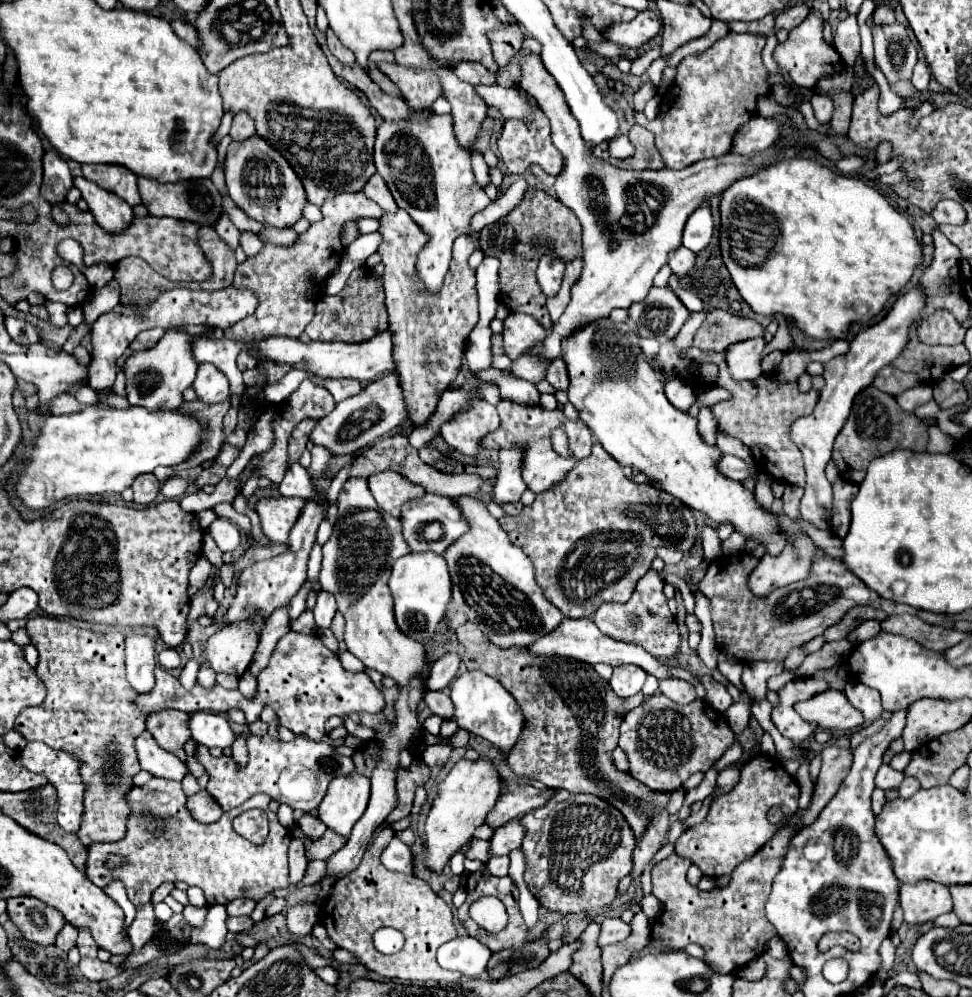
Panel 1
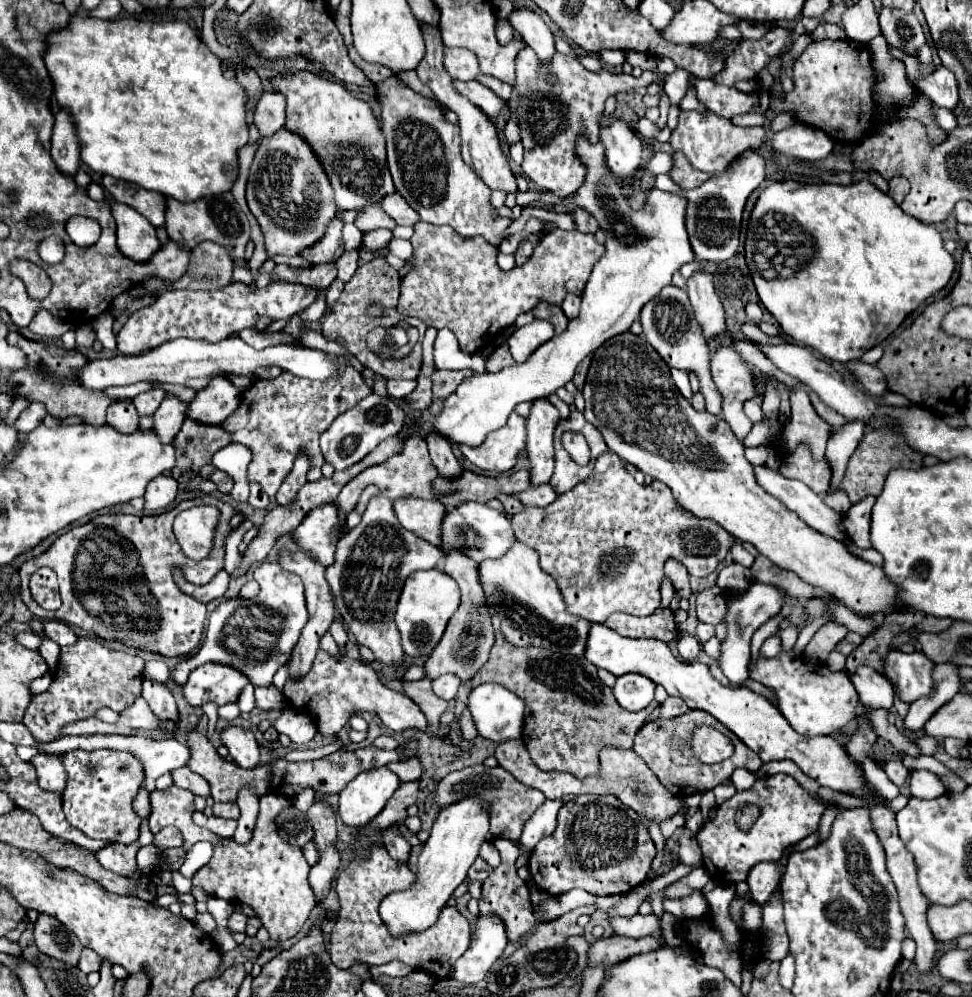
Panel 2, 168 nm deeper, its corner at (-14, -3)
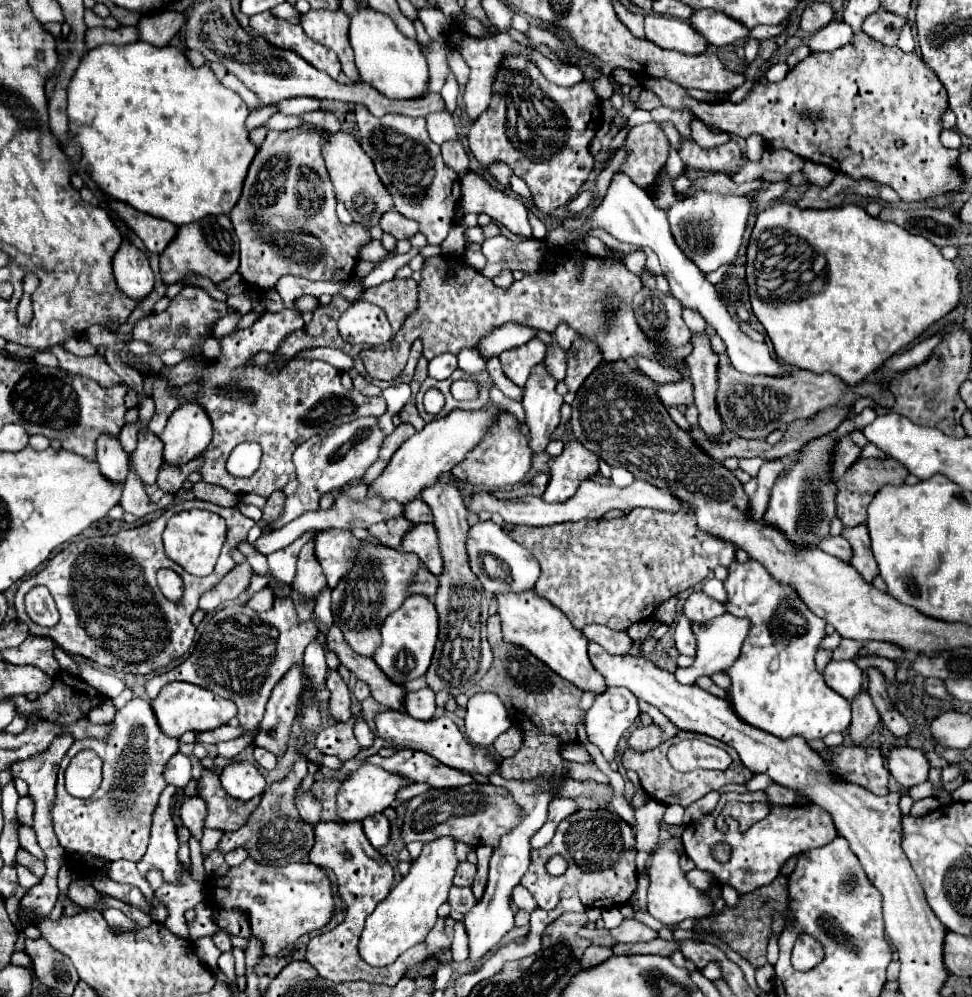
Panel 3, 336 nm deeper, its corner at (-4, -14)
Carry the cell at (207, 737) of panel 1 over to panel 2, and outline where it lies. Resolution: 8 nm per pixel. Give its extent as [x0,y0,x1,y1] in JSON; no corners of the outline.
[220,727,260,769]

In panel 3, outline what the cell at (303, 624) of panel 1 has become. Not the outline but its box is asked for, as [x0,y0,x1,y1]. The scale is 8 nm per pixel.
[326,672,350,722]

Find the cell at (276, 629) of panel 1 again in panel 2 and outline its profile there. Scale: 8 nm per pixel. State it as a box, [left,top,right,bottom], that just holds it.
[256,683,284,709]

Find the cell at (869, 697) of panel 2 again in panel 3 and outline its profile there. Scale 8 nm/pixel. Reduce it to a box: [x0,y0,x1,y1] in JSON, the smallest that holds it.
[822,660,864,700]

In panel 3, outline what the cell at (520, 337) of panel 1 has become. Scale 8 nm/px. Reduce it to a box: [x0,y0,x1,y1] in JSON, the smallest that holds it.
[500,338,546,386]

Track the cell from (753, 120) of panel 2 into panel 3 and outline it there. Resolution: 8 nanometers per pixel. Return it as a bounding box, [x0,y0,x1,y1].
[690,118,728,148]

